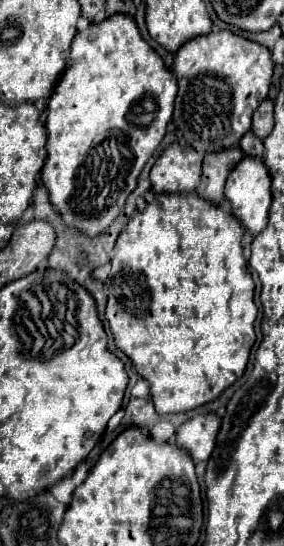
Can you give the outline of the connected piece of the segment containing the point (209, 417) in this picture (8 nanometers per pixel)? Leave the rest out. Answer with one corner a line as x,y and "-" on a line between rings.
197,414
183,422
177,430
177,444
191,452
195,460
207,460
215,446
215,434
219,430
217,414

